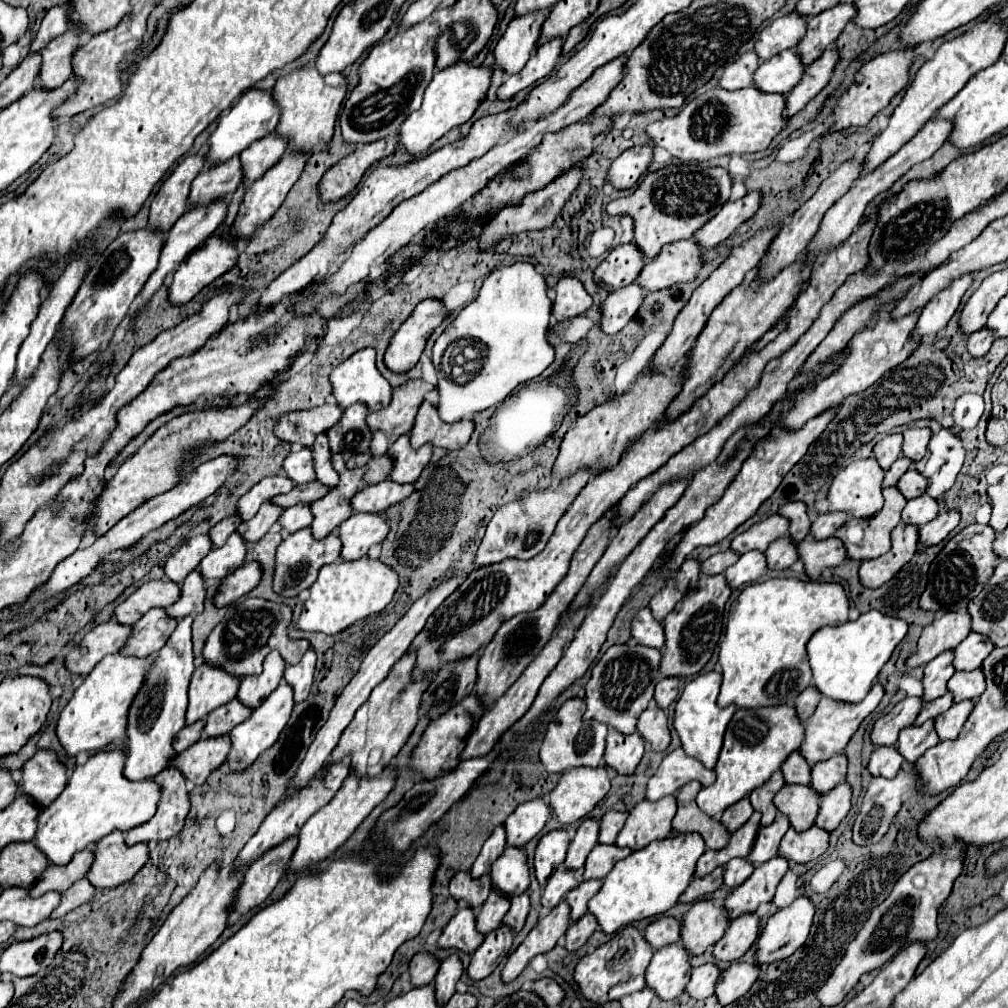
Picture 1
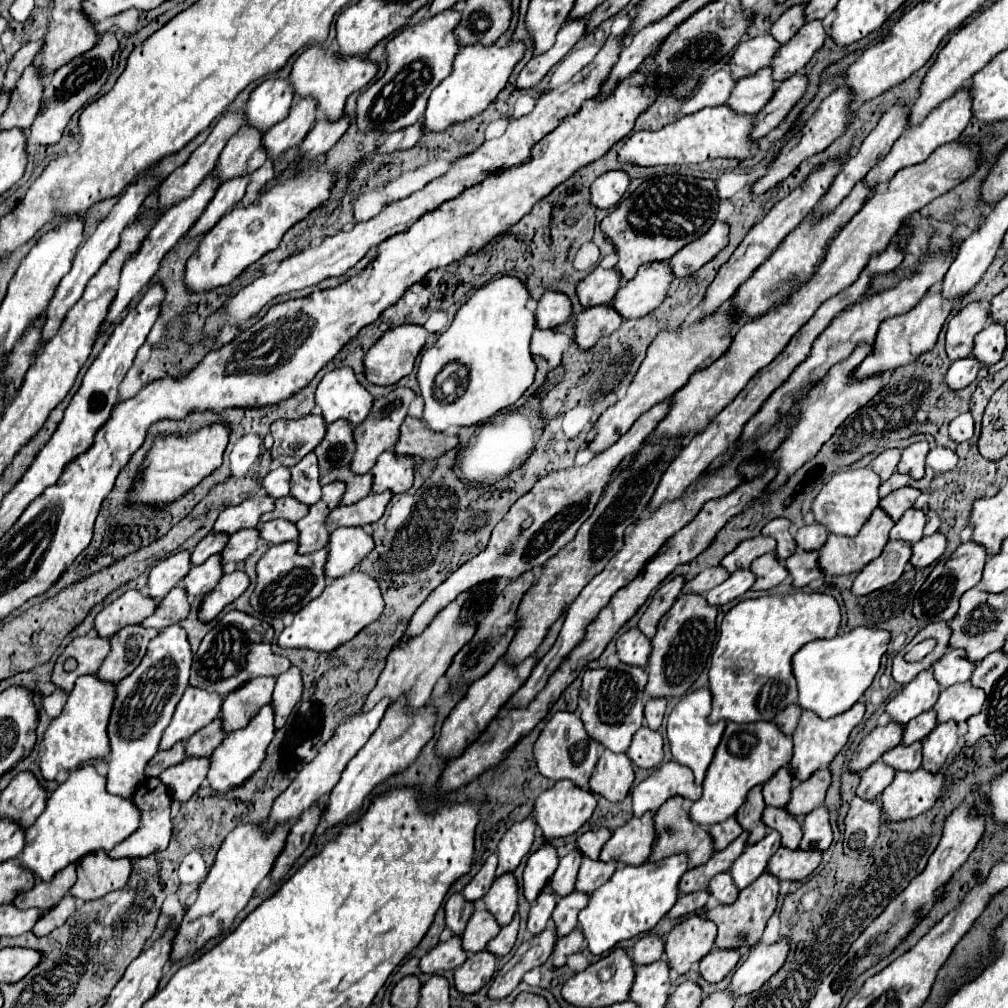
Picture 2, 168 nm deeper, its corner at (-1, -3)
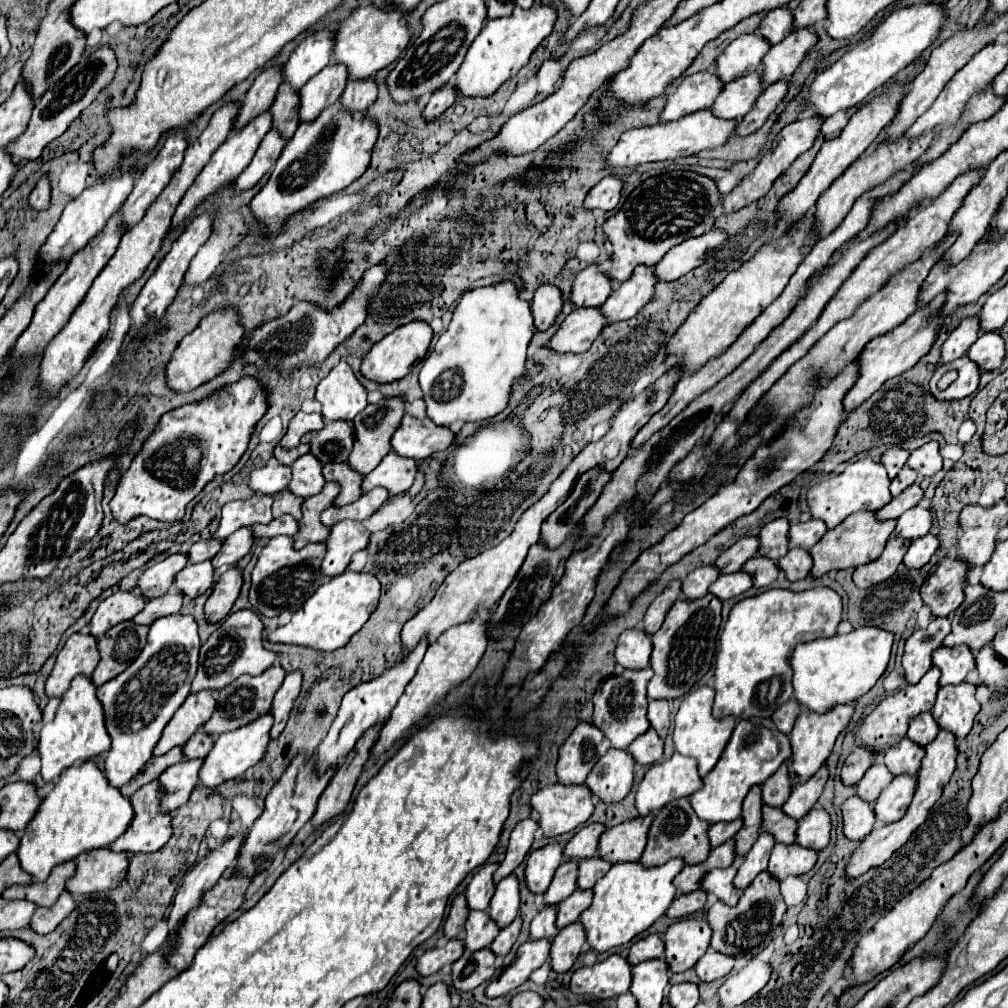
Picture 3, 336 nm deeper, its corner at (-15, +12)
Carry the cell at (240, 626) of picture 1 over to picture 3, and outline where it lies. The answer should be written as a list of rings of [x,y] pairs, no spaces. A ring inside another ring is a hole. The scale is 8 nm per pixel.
[[[242,609],[228,615],[226,621],[200,647],[198,673],[192,681],[192,693],[198,693],[202,689],[222,689],[224,685],[230,685],[244,673],[260,675],[262,671],[266,671],[278,659],[278,655],[262,647],[262,629],[264,625],[260,617],[250,609]]]

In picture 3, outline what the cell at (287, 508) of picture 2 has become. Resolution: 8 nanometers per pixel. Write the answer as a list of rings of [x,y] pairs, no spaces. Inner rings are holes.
[[[288,489],[280,491],[274,495],[274,503],[272,503],[272,515],[274,519],[280,515],[292,515],[296,519],[300,519],[300,505],[302,505],[302,497],[296,497],[294,493],[290,493]]]

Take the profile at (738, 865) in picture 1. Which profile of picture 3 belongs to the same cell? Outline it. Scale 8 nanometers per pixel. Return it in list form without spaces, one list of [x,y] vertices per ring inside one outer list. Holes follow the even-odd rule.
[[[726,867],[726,869],[712,869],[704,875],[700,887],[706,893],[714,893],[722,903],[734,907],[740,899],[740,891],[732,887],[732,879],[736,875],[736,867]]]

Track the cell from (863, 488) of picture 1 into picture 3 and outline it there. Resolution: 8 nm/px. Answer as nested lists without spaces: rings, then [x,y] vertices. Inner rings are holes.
[[[866,457],[866,459],[860,459],[852,465],[848,465],[840,475],[812,483],[808,487],[808,493],[806,493],[806,503],[808,503],[810,515],[814,519],[820,519],[826,523],[828,529],[834,529],[852,513],[858,513],[862,509],[878,511],[884,505],[888,505],[888,501],[892,499],[888,485],[890,485],[890,479],[886,475],[884,465]]]

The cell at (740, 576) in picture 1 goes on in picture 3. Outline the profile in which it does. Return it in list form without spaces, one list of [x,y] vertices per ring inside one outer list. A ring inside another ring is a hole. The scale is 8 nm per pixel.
[[[736,571],[730,575],[720,575],[712,585],[710,585],[710,593],[716,595],[720,601],[726,601],[730,597],[742,595],[744,591],[748,591],[752,587],[752,577],[744,571]]]

